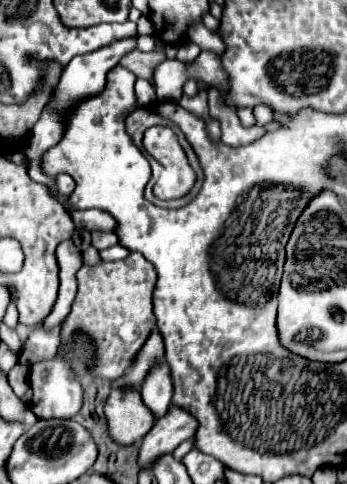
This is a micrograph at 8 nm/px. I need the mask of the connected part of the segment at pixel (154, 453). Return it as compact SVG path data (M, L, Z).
M171 405L165 417L159 417L153 429L145 435L139 453L139 465L151 465L161 453L175 451L183 441L197 431L197 419L183 407Z

